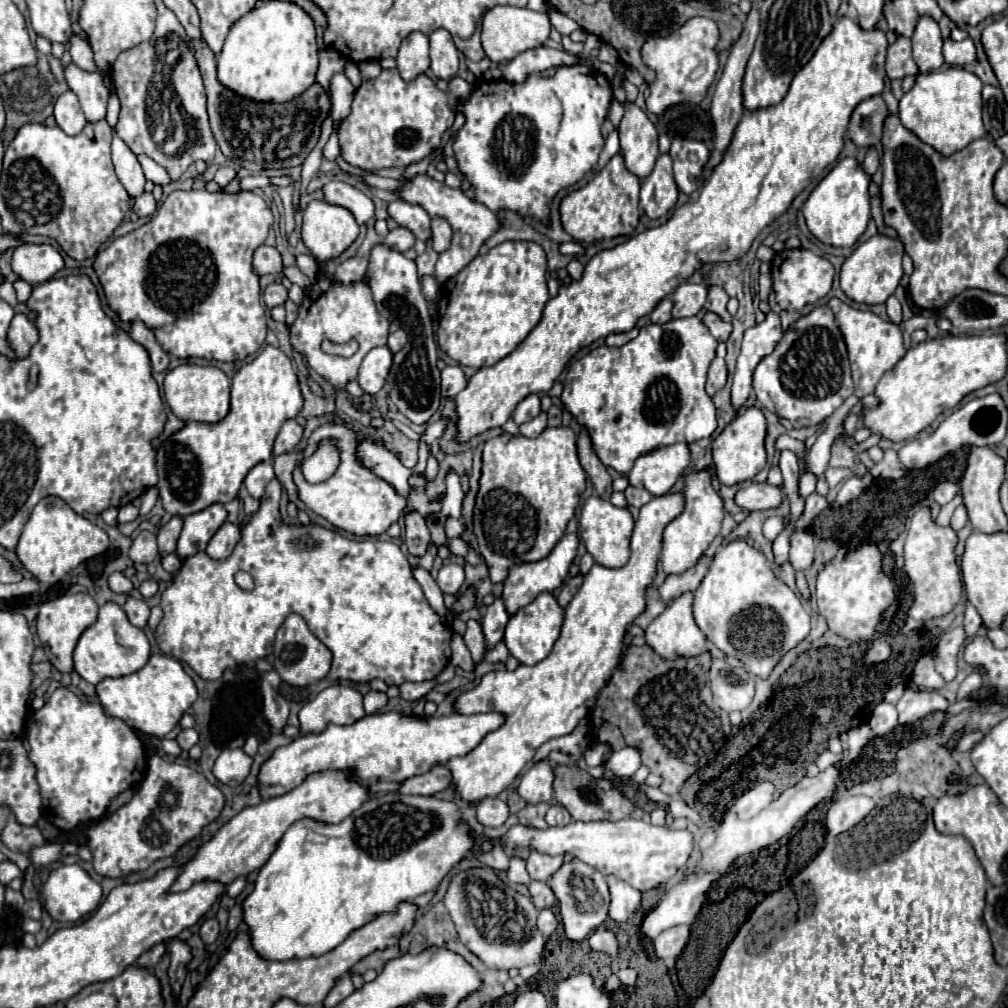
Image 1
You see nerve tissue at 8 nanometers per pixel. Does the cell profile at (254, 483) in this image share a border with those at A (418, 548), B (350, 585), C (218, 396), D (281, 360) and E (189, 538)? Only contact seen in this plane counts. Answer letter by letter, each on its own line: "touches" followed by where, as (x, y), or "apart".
A: apart
B: touches (265, 487)
C: apart
D: touches (253, 466)
E: apart

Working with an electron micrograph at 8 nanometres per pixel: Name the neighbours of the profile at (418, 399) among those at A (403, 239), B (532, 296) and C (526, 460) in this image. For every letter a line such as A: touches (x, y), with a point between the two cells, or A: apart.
A: touches (393, 249)
B: touches (436, 342)
C: apart

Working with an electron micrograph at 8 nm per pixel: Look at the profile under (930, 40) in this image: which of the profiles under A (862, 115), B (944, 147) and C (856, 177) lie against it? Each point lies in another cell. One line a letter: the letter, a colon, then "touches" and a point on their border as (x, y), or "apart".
A: apart
B: touches (932, 71)
C: apart

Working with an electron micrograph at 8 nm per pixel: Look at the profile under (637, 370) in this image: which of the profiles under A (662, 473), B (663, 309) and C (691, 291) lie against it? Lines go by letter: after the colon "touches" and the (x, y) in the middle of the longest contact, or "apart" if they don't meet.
A: touches (655, 448)
B: touches (659, 323)
C: touches (683, 317)

